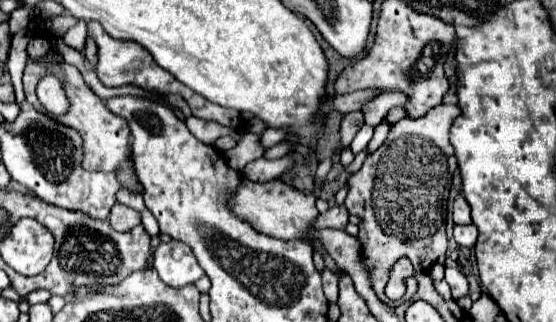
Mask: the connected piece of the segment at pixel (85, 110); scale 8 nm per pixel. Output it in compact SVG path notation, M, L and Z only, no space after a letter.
M33 62L33 64L27 64L25 66L25 74L23 74L23 90L25 94L35 94L35 88L37 88L37 82L43 78L43 76L55 76L61 80L63 84L63 90L67 94L67 100L69 100L69 110L65 114L61 114L57 120L59 122L65 122L67 126L73 126L75 130L79 130L79 134L83 136L83 142L85 142L85 158L83 158L83 164L87 166L87 170L103 170L103 172L109 172L109 170L119 170L119 178L121 178L121 186L133 190L133 192L141 192L141 186L137 184L137 178L133 174L133 168L131 168L131 162L129 162L129 138L131 138L131 132L129 132L129 126L127 126L127 120L113 114L105 102L85 84L81 72L71 66L71 64L65 64L65 62L51 62L51 64L41 64L41 62Z

